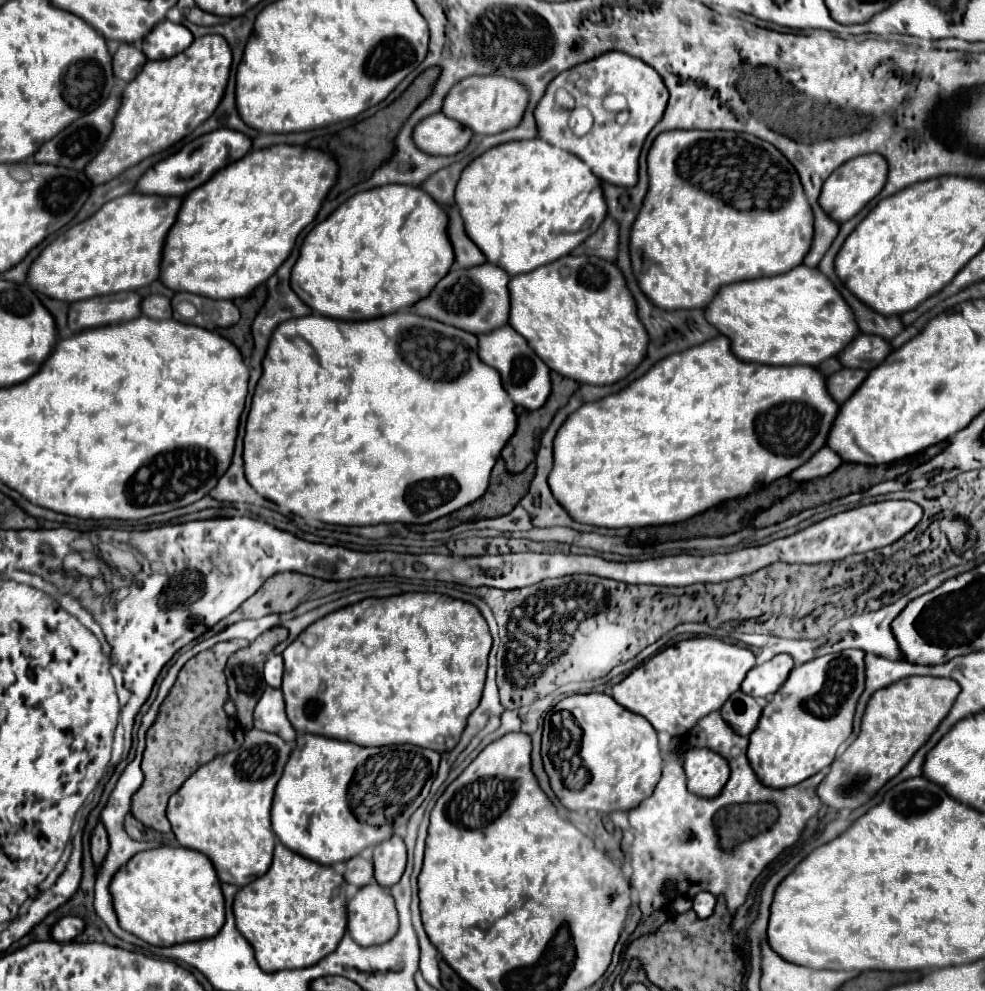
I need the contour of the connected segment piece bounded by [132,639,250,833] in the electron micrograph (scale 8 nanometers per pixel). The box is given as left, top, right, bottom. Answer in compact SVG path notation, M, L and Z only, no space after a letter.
M246 639L224 641L190 659L178 673L170 695L162 701L158 719L146 733L146 749L142 757L144 783L132 795L132 815L146 827L168 833L170 823L166 819L166 803L170 795L174 795L202 763L236 749L236 723L224 713L224 701L228 701L224 665L234 651L244 649L248 643L250 641Z

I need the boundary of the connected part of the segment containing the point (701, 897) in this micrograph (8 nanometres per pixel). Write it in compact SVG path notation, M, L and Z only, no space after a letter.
M700 891L698 895L692 897L692 909L696 911L696 915L700 919L710 917L712 911L714 911L714 905L716 905L716 897L710 895L710 893L706 893L706 891Z

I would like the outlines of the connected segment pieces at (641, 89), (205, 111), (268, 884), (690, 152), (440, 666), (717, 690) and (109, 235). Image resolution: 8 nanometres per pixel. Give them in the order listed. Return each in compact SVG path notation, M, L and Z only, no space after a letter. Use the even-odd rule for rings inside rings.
M610 51L560 73L548 85L534 115L540 139L586 161L602 181L620 187L634 187L634 183L638 183L640 151L648 133L662 119L666 103L668 89L662 77L648 63L620 51ZM558 89L566 89L576 99L576 107L588 107L592 111L594 127L586 135L576 137L568 129L570 109L554 101Z
M220 35L198 37L186 51L170 59L146 63L140 75L124 87L112 135L104 143L102 151L84 169L88 179L94 185L108 183L146 157L156 155L190 135L222 101L230 77L230 65L232 51Z
M276 843L274 861L268 873L254 883L238 889L234 895L234 917L238 931L252 945L262 971L274 973L282 969L310 967L330 955L346 933L346 881L332 867L304 859L282 843Z
M666 131L666 133L658 135L656 141L652 143L652 149L648 153L648 175L650 175L650 191L644 199L638 219L634 221L634 227L632 227L630 259L632 259L632 271L638 279L638 285L652 299L652 303L656 307L670 309L670 311L704 309L716 297L720 287L736 283L736 281L774 277L778 273L786 273L786 271L794 269L796 265L800 265L812 247L814 213L812 213L812 207L802 189L800 177L798 177L796 169L792 167L792 163L768 141L762 141L748 133L732 133L732 131Z
M402 593L394 597L384 599L364 599L360 603L348 605L344 609L338 609L318 621L314 621L298 639L284 649L284 681L282 681L282 693L286 703L286 715L292 727L298 733L314 733L322 737L332 737L340 741L350 741L356 745L372 745L372 747L384 747L384 745L416 745L426 747L438 753L446 753L454 749L460 741L460 735L466 727L468 715L478 707L484 679L486 679L486 661L488 653L492 649L492 637L488 631L488 625L480 611L466 601L452 599L440 593Z
M692 637L666 647L628 673L612 687L612 697L632 713L646 717L656 731L684 735L702 717L718 711L740 689L746 673L754 665L756 657L750 649L728 645L714 637Z
M130 193L118 199L112 199L110 203L102 205L100 211L96 211L86 221L70 227L62 235L58 235L32 263L28 271L28 285L52 299L60 301L80 301L90 299L98 295L110 295L120 291L134 291L140 287L150 285L160 277L160 259L162 249L166 241L166 233L174 225L178 211L182 207L180 197L164 197L164 195L142 195L142 193Z

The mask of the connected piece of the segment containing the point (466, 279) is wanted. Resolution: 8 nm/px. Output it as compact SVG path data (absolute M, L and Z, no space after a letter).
M484 263L470 269L452 269L434 289L432 293L414 305L418 315L448 323L452 327L460 327L474 335L490 333L508 323L510 297L508 297L510 275L492 263Z

